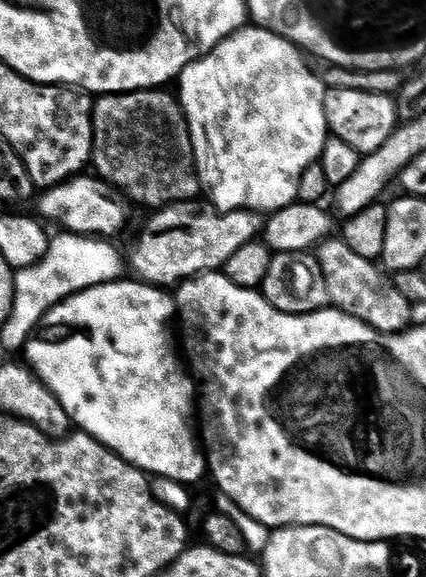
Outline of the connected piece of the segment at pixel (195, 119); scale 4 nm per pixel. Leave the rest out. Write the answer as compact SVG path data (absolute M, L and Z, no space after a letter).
M245 27L230 34L204 57L188 62L180 73L178 96L190 127L200 184L220 212L285 209L298 198L302 171L319 162L330 136L324 106L326 86L304 60L305 54L286 38L269 29Z

